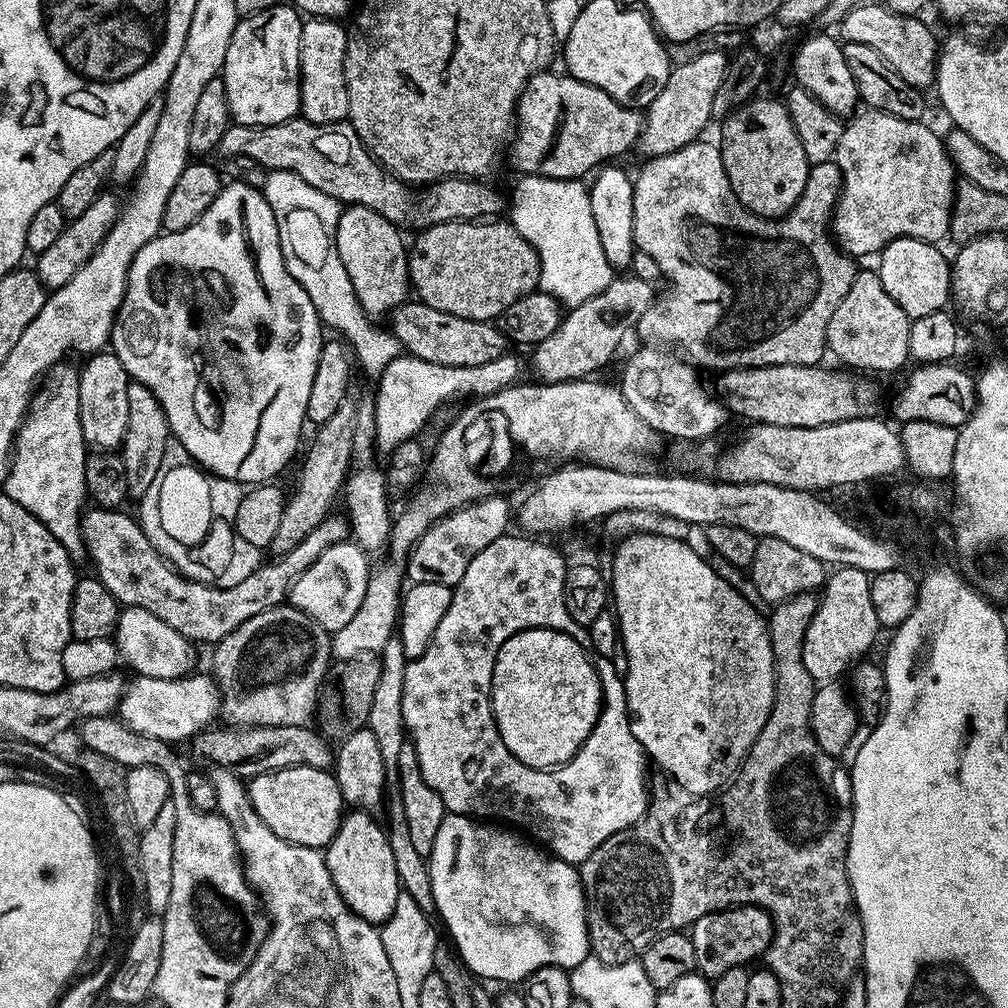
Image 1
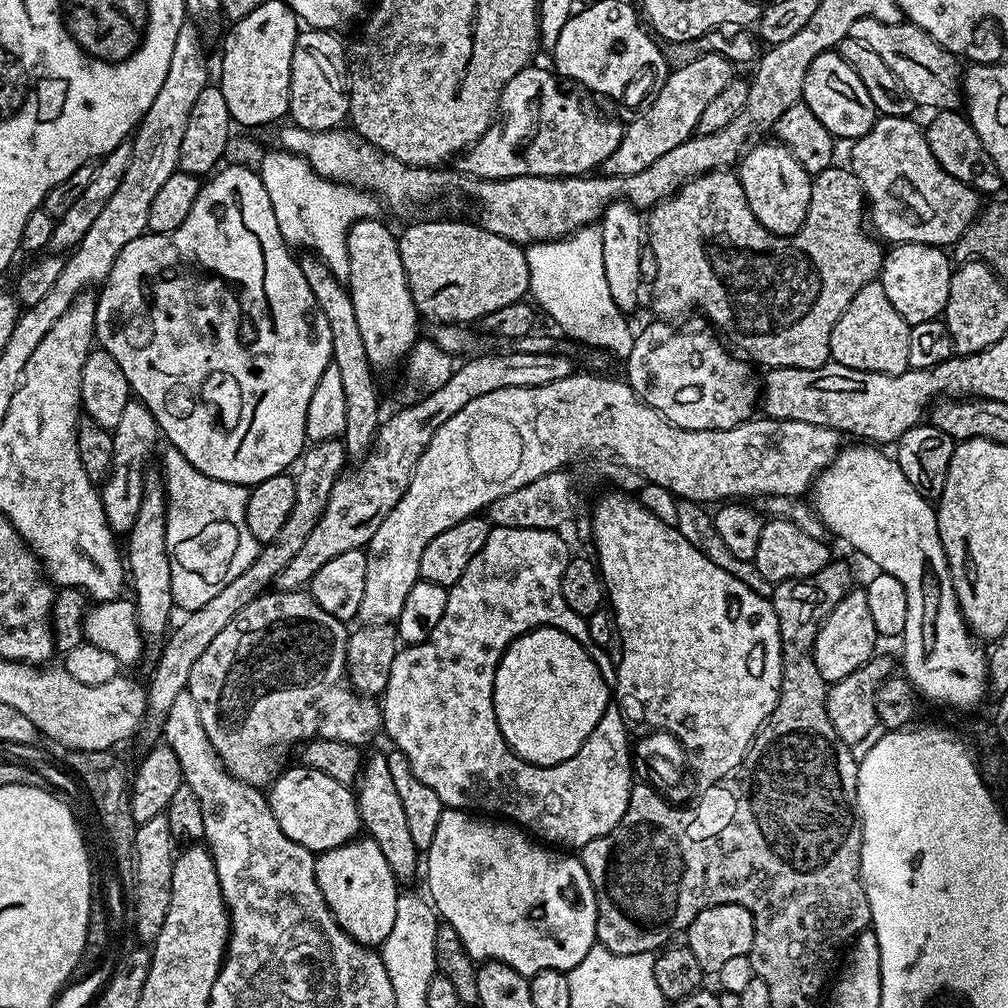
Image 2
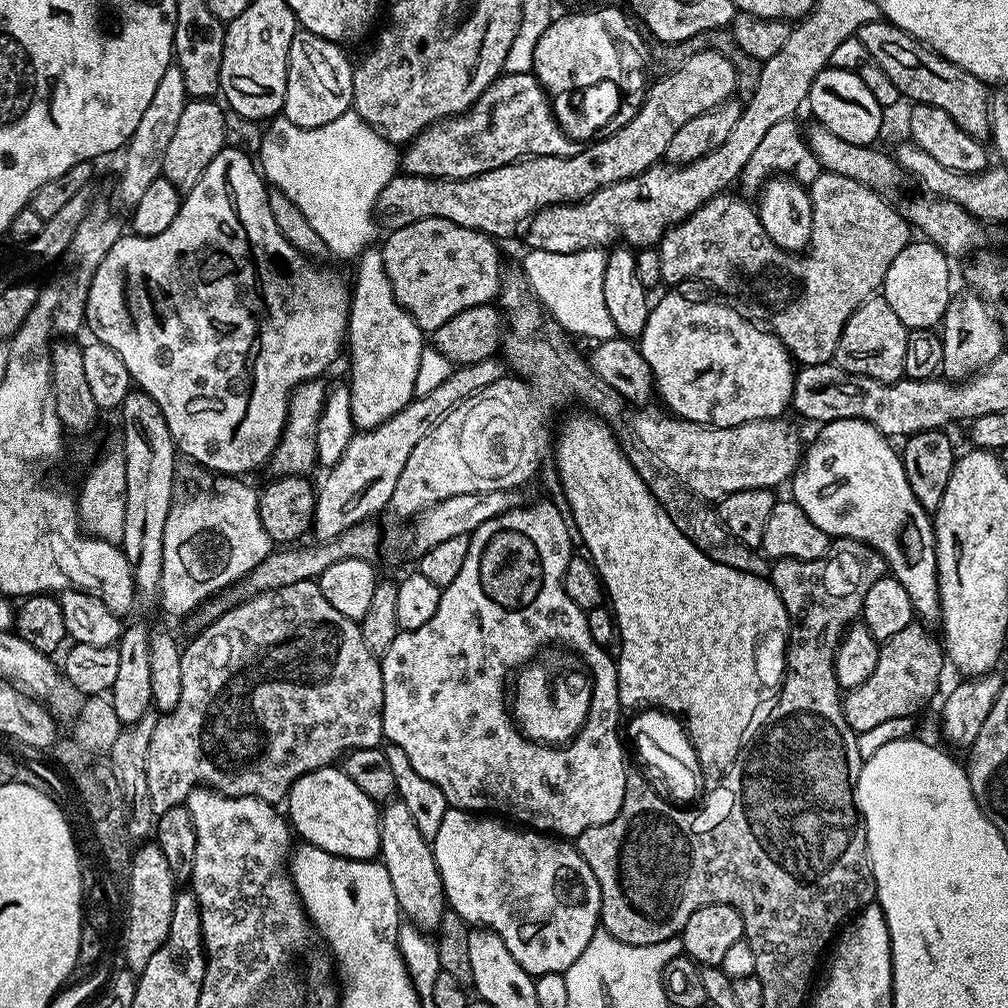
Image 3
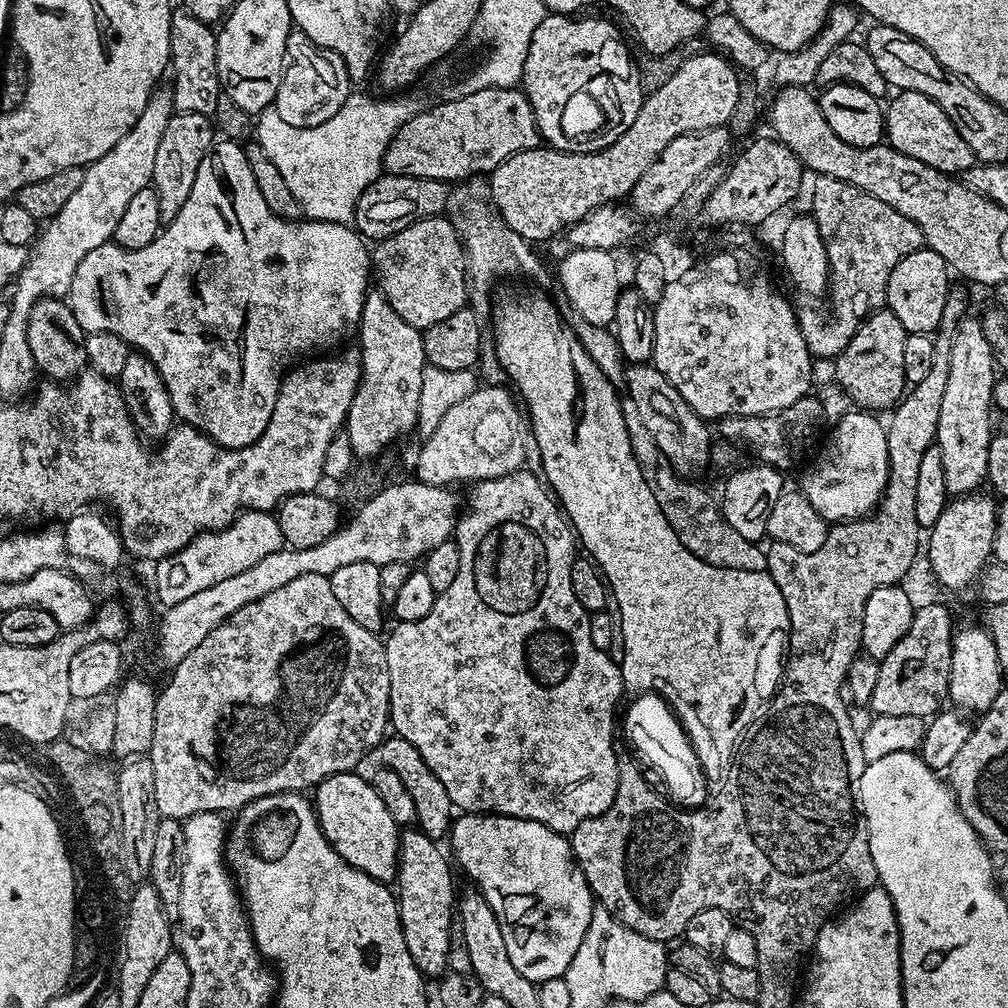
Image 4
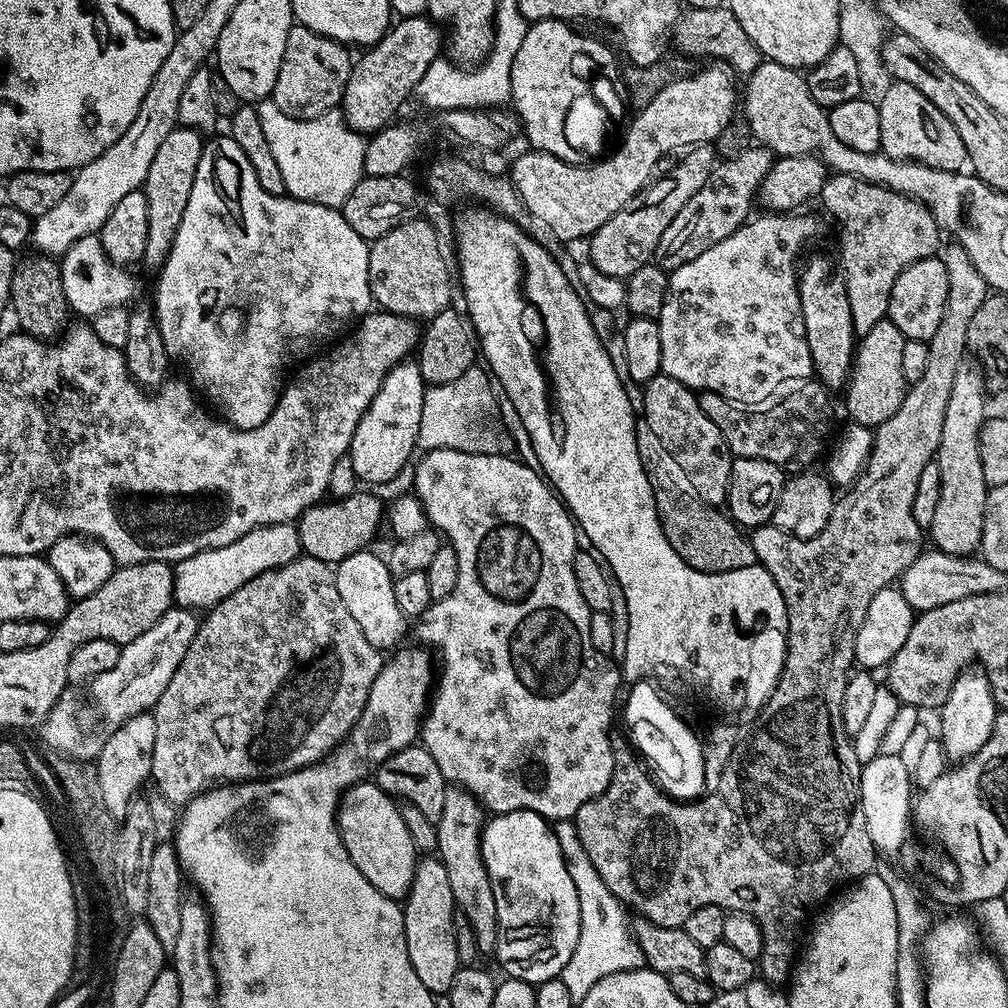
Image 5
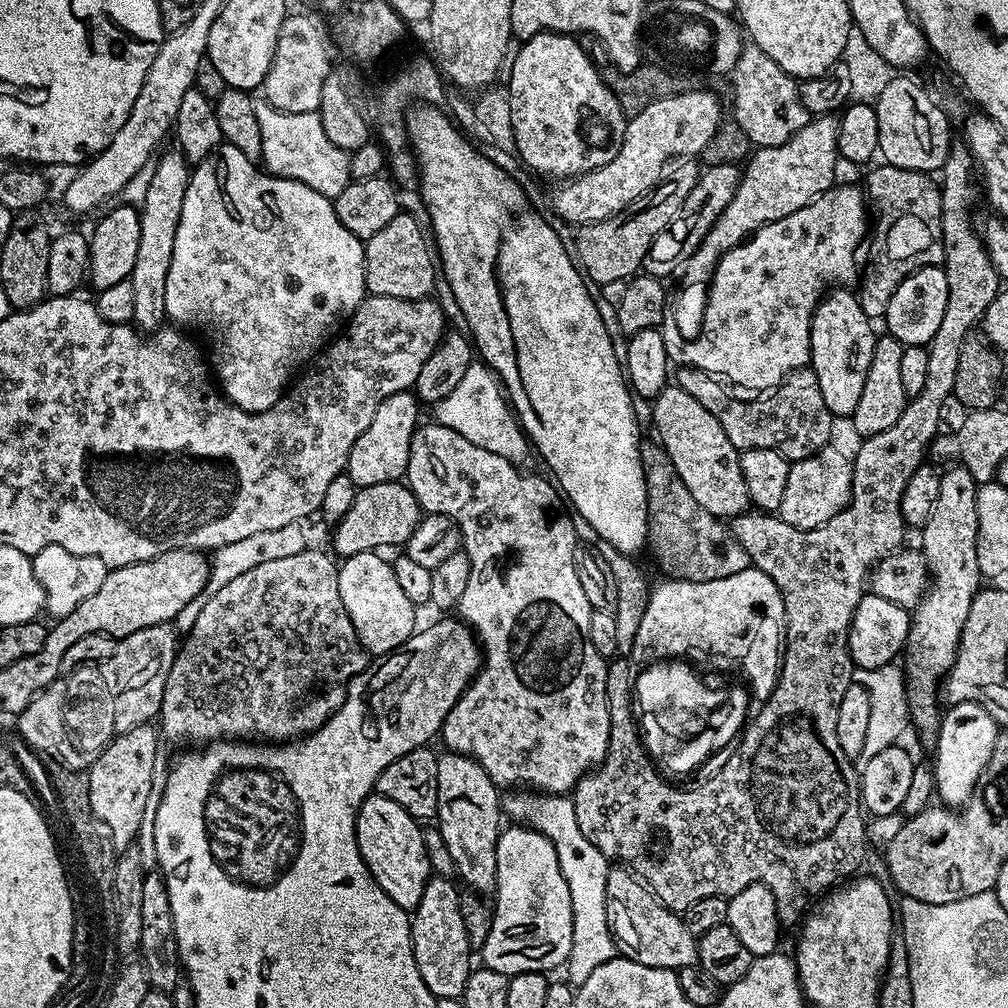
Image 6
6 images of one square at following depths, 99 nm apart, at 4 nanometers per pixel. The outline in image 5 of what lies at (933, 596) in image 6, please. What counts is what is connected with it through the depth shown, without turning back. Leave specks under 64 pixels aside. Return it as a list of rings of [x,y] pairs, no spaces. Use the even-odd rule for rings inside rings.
[[[963,362],[958,366],[958,374],[954,377],[954,387],[950,389],[950,402],[946,402],[946,422],[942,422],[942,442],[938,442],[938,450],[934,463],[938,466],[938,475],[942,477],[942,490],[938,494],[938,507],[934,510],[934,522],[930,529],[930,540],[937,549],[955,556],[971,556],[979,549],[982,538],[982,526],[986,514],[986,498],[989,486],[982,475],[982,454],[980,453],[980,427],[984,425],[984,375],[975,362]]]

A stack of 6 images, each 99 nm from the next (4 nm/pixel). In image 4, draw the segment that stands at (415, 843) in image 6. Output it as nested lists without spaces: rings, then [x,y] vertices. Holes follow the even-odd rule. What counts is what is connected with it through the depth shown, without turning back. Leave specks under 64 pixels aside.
[[[355,771],[339,772],[328,776],[315,785],[314,807],[322,834],[334,846],[334,850],[350,866],[370,874],[370,878],[385,882],[395,881],[396,870],[400,867],[401,829],[390,818],[386,802],[378,798],[374,786]]]

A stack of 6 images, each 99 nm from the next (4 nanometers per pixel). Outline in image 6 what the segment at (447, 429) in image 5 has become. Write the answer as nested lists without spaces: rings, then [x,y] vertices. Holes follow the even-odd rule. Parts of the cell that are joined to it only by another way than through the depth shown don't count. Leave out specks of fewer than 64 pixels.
[[[474,362],[462,382],[451,394],[446,394],[434,405],[435,423],[446,426],[462,438],[467,438],[474,446],[482,446],[490,450],[490,454],[498,454],[498,458],[506,458],[511,464],[523,465],[523,460],[530,456],[530,441],[524,435],[515,411],[496,375],[487,364]]]

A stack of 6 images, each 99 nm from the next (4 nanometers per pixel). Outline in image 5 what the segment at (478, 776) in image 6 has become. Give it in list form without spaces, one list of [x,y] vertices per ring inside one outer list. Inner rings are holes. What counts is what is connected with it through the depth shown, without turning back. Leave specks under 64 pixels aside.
[[[449,787],[442,802],[442,818],[436,821],[438,859],[446,866],[446,878],[450,878],[450,890],[454,890],[454,902],[462,914],[466,914],[466,922],[470,922],[470,930],[474,930],[476,945],[481,954],[492,954],[496,951],[498,938],[498,910],[494,902],[494,890],[490,882],[490,874],[486,874],[486,862],[482,862],[480,853],[480,833],[486,823],[486,809],[478,803],[465,788]]]

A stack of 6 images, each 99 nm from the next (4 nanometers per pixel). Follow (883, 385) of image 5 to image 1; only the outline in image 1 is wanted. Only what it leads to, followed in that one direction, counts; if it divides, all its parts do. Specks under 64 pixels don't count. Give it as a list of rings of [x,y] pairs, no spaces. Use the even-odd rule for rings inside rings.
[[[857,271],[854,282],[850,282],[850,290],[846,290],[846,298],[842,298],[842,302],[838,302],[838,310],[834,310],[834,314],[830,317],[830,326],[826,326],[826,345],[827,351],[832,352],[841,360],[843,367],[848,370],[859,370],[864,374],[876,374],[872,372],[896,372],[904,363],[909,363],[910,357],[910,326],[912,320],[902,310],[902,306],[898,306],[898,302],[894,302],[894,298],[890,298],[890,294],[886,294],[886,286],[882,286],[879,271],[864,272]]]

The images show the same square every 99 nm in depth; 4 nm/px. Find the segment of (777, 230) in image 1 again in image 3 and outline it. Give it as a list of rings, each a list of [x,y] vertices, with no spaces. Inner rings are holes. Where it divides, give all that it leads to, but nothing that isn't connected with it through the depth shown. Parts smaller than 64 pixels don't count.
[[[821,171],[820,177],[810,185],[810,195],[814,226],[812,242],[803,254],[779,248],[770,234],[766,234],[759,211],[753,205],[751,208],[747,199],[735,200],[732,194],[715,196],[694,210],[690,218],[664,233],[658,245],[663,283],[680,286],[676,284],[683,280],[709,280],[720,292],[729,292],[732,296],[752,295],[760,300],[768,315],[767,327],[788,347],[797,365],[829,363],[835,357],[838,338],[842,338],[850,314],[883,289],[890,262],[894,262],[913,239],[914,229],[897,209],[895,212],[884,201],[887,199],[881,193],[862,182],[854,182],[854,178],[842,178],[842,174]]]

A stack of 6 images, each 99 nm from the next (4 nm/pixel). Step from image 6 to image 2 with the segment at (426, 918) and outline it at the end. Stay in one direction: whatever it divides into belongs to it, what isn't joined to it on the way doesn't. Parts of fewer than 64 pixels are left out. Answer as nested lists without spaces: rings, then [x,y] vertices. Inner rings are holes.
[[[382,751],[369,755],[364,761],[364,767],[360,773],[358,781],[358,791],[355,793],[356,805],[360,811],[360,823],[363,831],[369,832],[371,843],[382,850],[382,855],[386,858],[386,866],[396,876],[397,881],[404,882],[416,872],[416,867],[421,867],[422,852],[414,846],[414,841],[410,834],[406,814],[402,807],[402,802],[398,798],[398,789],[394,786],[394,781],[390,775],[388,757]]]

